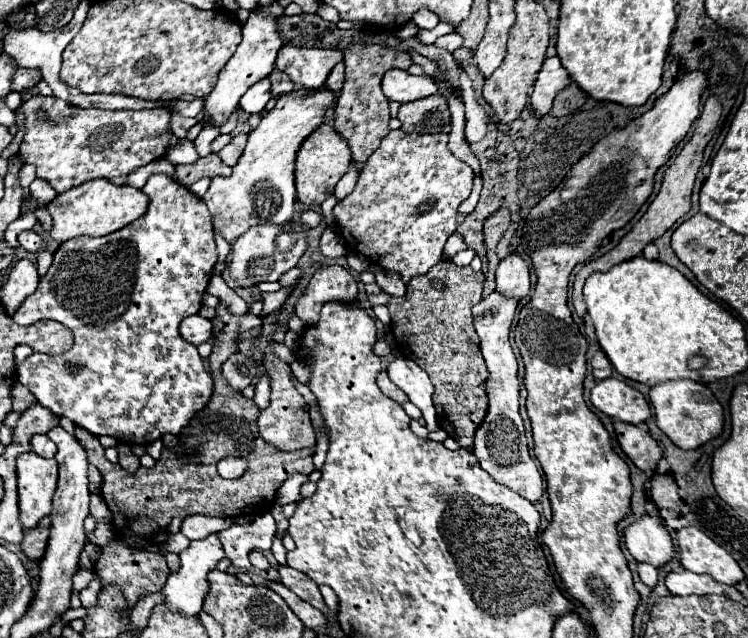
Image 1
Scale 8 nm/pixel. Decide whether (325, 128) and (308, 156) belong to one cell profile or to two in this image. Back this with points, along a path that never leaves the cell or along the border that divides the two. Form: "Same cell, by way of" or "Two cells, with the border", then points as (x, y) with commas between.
Same cell, by way of (323, 153)

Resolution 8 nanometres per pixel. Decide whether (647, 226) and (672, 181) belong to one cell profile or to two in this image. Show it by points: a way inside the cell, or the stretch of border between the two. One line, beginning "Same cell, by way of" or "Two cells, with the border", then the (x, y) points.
Same cell, by way of (668, 206)

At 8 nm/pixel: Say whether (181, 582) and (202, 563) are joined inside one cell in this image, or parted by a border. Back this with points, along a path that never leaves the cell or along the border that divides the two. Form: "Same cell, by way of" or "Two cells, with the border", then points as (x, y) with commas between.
Same cell, by way of (193, 576)

